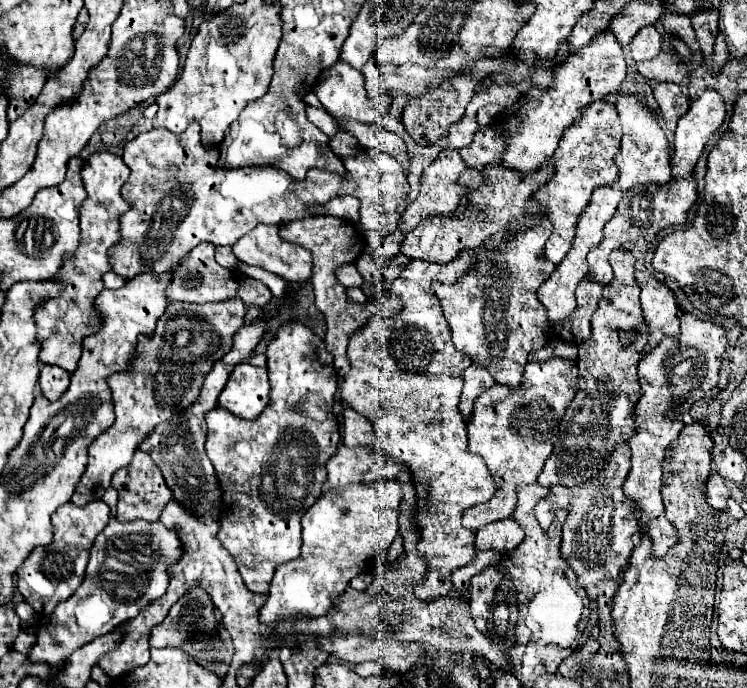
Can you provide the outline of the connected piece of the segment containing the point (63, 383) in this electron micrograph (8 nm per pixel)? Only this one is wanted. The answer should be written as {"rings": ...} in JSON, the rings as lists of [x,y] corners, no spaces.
{"rings":[[[44,365],[40,369],[39,386],[48,401],[58,401],[70,385],[70,375],[56,365]]]}

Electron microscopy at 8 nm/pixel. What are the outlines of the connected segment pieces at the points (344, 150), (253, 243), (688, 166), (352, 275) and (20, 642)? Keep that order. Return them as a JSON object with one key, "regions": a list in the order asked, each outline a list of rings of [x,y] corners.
{"regions":[[[[340,131],[336,137],[330,139],[330,147],[338,157],[346,157],[346,155],[354,155],[358,153],[358,141],[356,137],[348,135],[346,131]]],[[[258,225],[252,233],[248,233],[246,237],[240,237],[240,241],[232,249],[242,263],[276,273],[288,283],[302,287],[312,279],[312,253],[308,253],[302,245],[284,241],[278,233],[278,225]]],[[[706,89],[688,109],[688,113],[680,119],[676,129],[674,141],[674,155],[672,155],[672,177],[692,173],[698,157],[702,155],[702,147],[708,141],[722,119],[724,119],[724,97],[714,91]]],[[[344,265],[344,267],[340,267],[338,269],[338,273],[336,273],[336,277],[338,277],[338,281],[344,285],[344,287],[362,287],[362,277],[360,277],[360,273],[358,273],[358,269],[356,269],[356,265]]],[[[22,631],[22,633],[16,637],[16,641],[14,641],[14,651],[28,655],[30,649],[34,647],[34,643],[36,643],[36,635]]]]}

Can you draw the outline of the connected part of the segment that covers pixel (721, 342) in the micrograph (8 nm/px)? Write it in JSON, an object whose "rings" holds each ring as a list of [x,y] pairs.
{"rings":[[[682,309],[678,313],[678,319],[682,333],[678,337],[664,337],[638,363],[640,387],[644,391],[644,397],[640,397],[636,405],[636,433],[628,439],[628,445],[632,449],[632,467],[624,481],[624,493],[628,493],[628,497],[632,497],[640,507],[638,521],[650,535],[654,557],[664,557],[666,551],[676,543],[676,533],[664,515],[664,503],[660,495],[664,453],[684,427],[682,415],[696,401],[700,401],[706,391],[716,387],[718,371],[728,347],[728,337],[722,325],[702,321]]]}

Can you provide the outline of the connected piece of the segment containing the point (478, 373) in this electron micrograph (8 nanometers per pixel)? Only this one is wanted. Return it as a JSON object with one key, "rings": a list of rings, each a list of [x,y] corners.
{"rings":[[[470,365],[464,371],[464,391],[462,391],[462,401],[460,401],[460,413],[464,415],[464,419],[470,417],[472,413],[472,403],[474,399],[488,387],[492,387],[496,383],[496,379],[480,365]]]}

